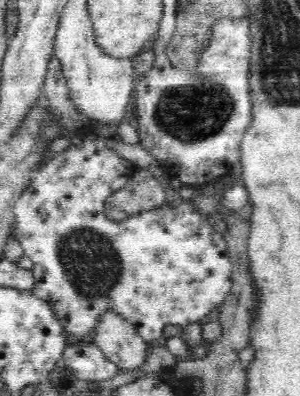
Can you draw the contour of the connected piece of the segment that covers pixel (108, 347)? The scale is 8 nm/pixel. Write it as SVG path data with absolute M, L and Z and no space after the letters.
M104 312L89 341L120 370L138 370L150 348L137 330L115 312Z

